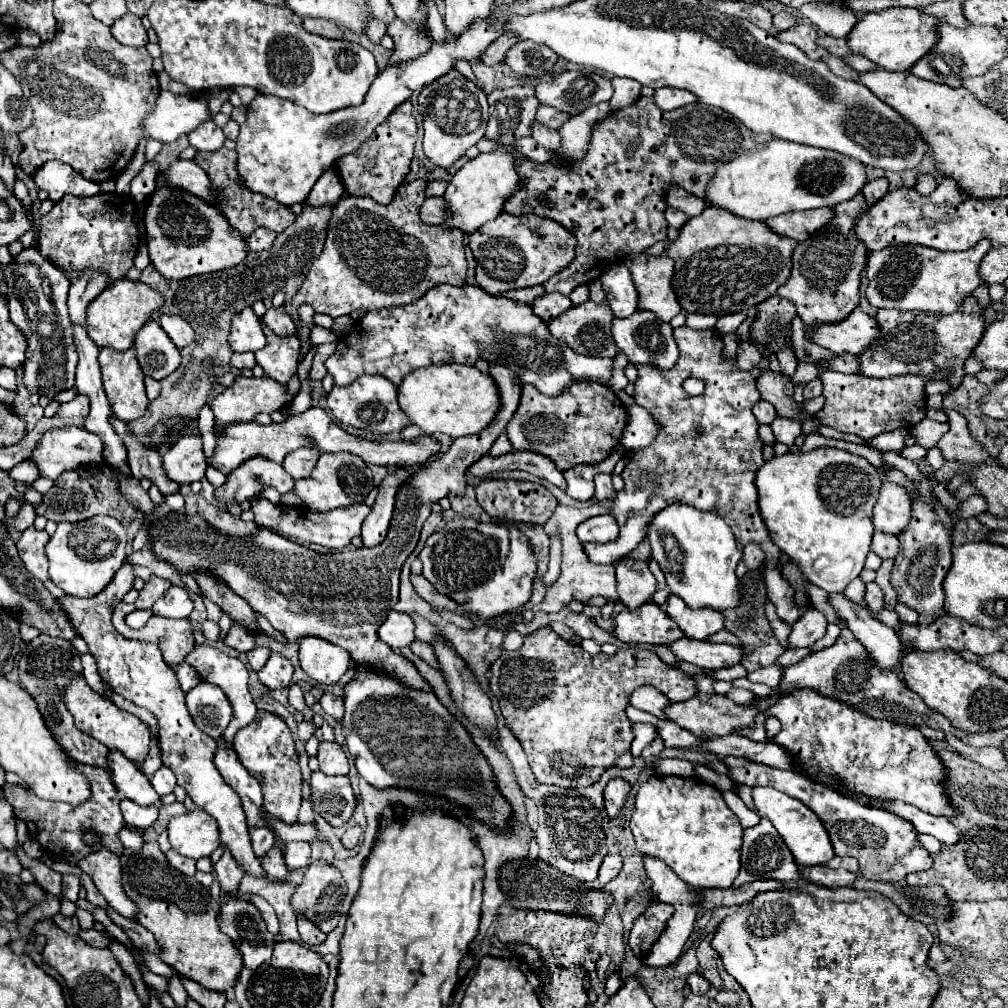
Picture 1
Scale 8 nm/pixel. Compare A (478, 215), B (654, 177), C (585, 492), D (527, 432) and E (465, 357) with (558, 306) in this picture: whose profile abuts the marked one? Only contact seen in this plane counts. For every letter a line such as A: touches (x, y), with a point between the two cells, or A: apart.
A: apart
B: touches (559, 293)
C: apart
D: apart
E: touches (537, 315)

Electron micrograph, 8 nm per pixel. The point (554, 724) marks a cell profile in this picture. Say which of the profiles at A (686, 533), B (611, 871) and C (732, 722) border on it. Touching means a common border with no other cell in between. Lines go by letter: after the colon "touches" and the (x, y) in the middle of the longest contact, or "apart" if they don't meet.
A: apart
B: apart
C: touches (693, 696)

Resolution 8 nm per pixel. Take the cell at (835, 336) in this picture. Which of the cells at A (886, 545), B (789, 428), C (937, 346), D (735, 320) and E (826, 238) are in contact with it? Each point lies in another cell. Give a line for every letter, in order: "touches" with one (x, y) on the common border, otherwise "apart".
A: apart
B: apart
C: touches (876, 339)
D: apart
E: touches (832, 323)

